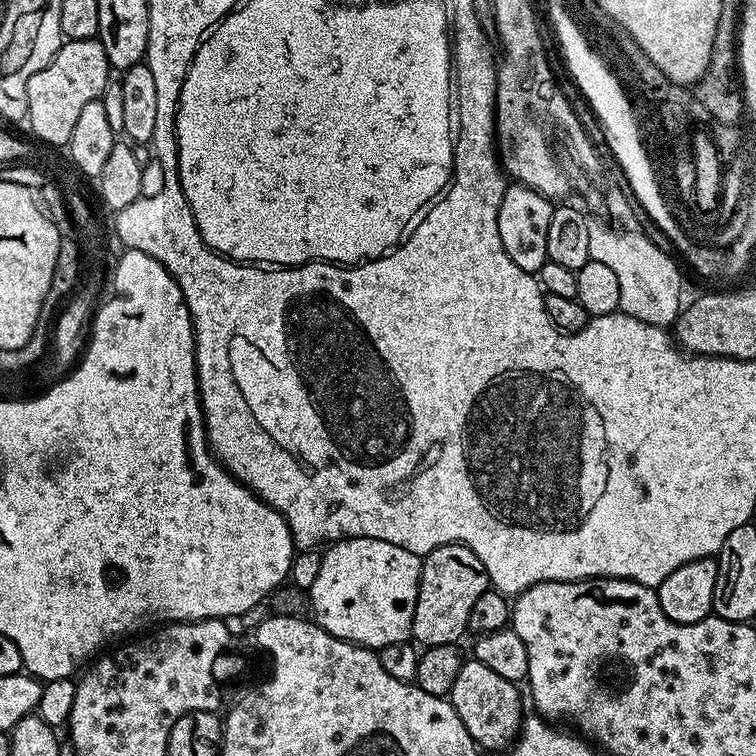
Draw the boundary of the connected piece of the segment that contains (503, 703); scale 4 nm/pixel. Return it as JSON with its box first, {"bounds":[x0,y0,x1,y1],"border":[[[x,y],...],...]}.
{"bounds":[450,658,526,752],"border":[[[475,658],[465,659],[462,670],[458,670],[458,678],[450,693],[450,699],[458,718],[462,718],[462,726],[470,730],[470,738],[481,749],[489,748],[496,752],[507,750],[516,743],[520,734],[520,726],[526,715],[526,709],[520,705],[519,687],[506,681],[501,675]]]}

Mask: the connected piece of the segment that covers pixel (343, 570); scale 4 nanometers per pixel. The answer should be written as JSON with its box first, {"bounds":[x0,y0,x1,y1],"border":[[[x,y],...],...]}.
{"bounds":[310,536,424,650],"border":[[[351,536],[349,540],[329,543],[323,549],[320,561],[322,570],[318,570],[318,578],[314,578],[314,586],[310,590],[313,612],[311,615],[315,623],[331,636],[373,650],[382,649],[392,643],[402,643],[411,637],[414,606],[418,602],[420,575],[424,565],[421,556],[410,550],[402,550],[402,546],[394,546],[394,542]]]}

